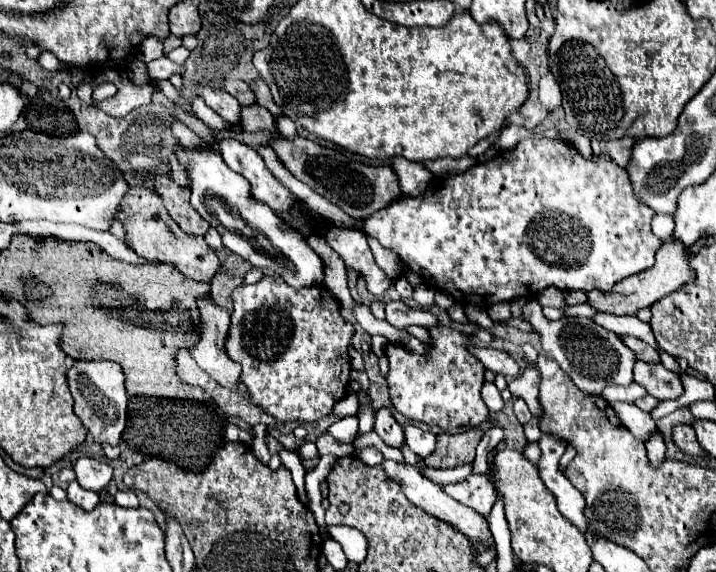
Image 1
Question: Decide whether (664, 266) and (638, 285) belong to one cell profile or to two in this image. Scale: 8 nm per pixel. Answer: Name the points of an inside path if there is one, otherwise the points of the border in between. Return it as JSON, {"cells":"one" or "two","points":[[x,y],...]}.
{"cells":"one","points":[[639,287]]}

